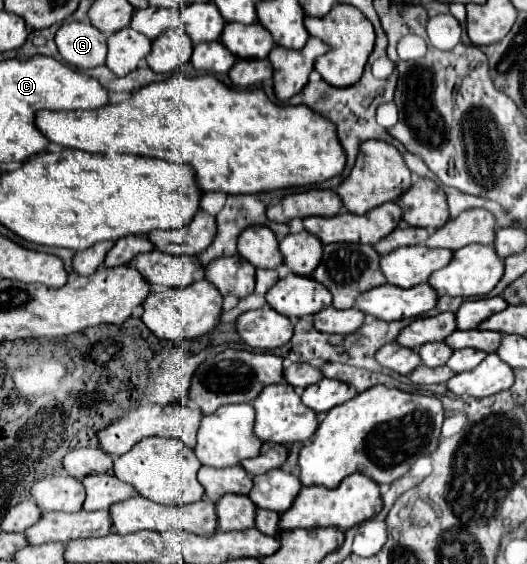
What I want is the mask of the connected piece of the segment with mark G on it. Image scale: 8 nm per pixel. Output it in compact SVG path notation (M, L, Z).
M69 22L57 30L55 44L65 62L75 68L95 68L105 64L107 38L89 22Z

